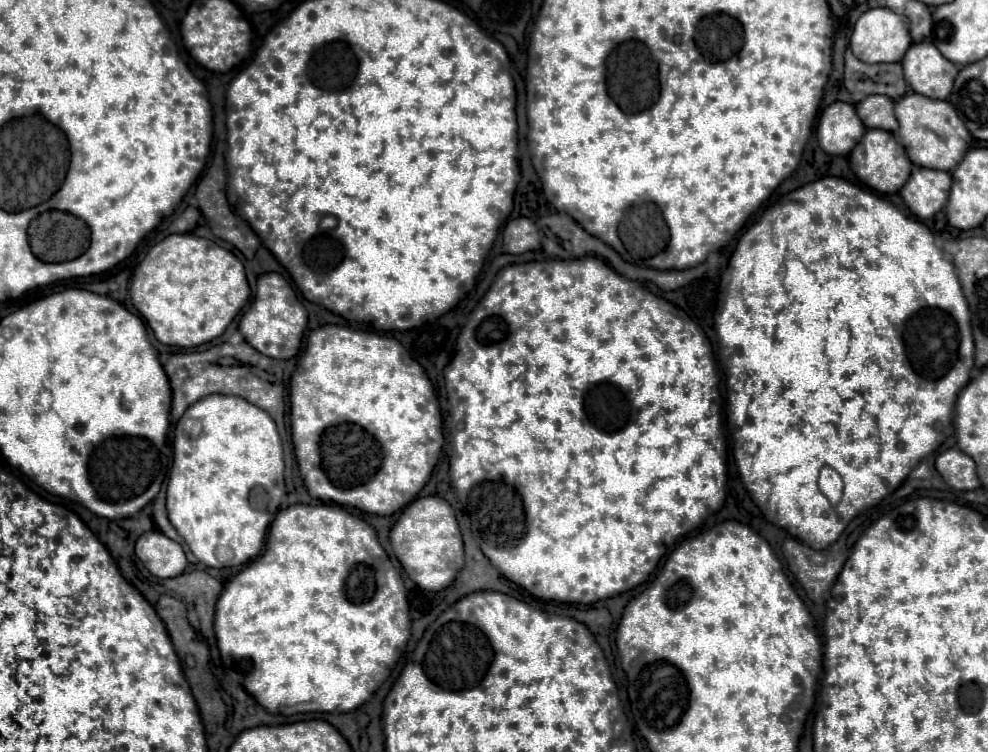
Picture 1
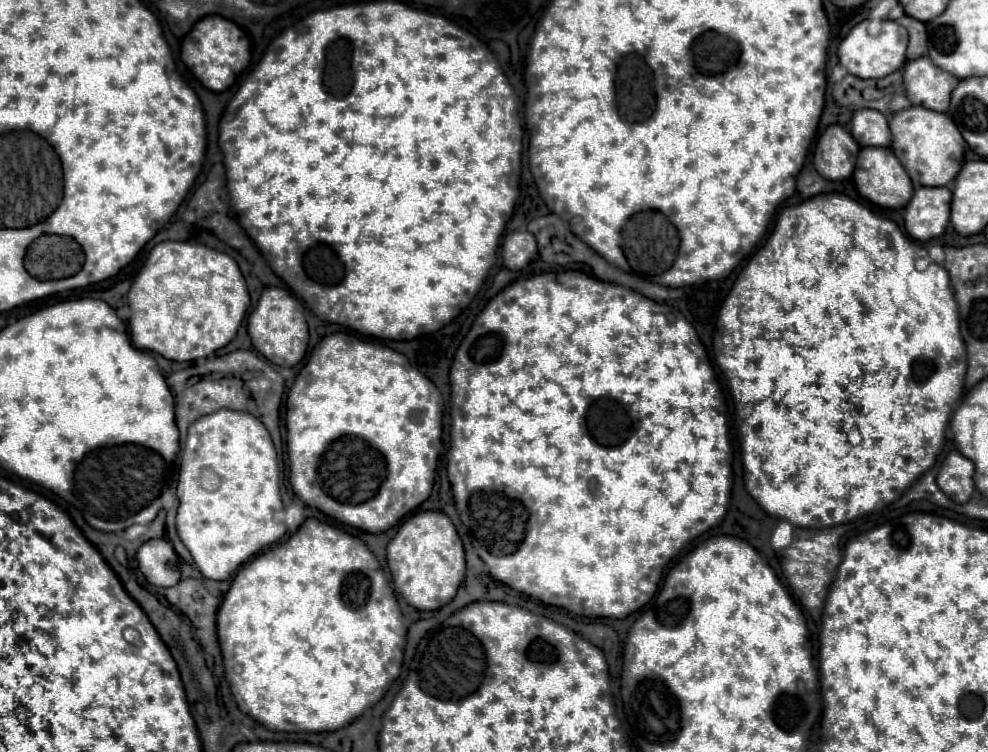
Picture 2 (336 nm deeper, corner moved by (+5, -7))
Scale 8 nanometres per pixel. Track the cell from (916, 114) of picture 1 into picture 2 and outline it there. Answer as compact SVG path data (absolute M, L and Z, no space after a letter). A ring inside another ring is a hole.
M910 106L890 118L890 132L890 148L910 174L912 182L920 182L922 186L946 186L956 178L964 162L966 142L962 140L962 134L958 132L956 124L946 114Z

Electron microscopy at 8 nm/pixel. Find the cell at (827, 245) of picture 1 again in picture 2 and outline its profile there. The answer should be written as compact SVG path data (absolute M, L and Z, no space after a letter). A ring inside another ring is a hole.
M838 192L818 194L796 206L784 208L772 234L742 268L732 290L728 292L724 306L720 308L718 326L722 334L714 340L714 358L728 380L736 418L740 420L738 432L742 436L746 490L770 516L784 518L800 528L824 528L850 522L894 502L934 464L944 442L944 428L950 420L952 408L962 396L966 346L960 336L958 304L954 300L948 272L931 261L922 244L902 234L896 222L876 216L870 208Z

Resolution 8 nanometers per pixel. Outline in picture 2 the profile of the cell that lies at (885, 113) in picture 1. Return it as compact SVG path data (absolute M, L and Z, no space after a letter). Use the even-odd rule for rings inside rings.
M856 110L850 122L850 132L860 146L890 146L888 120L878 110Z

